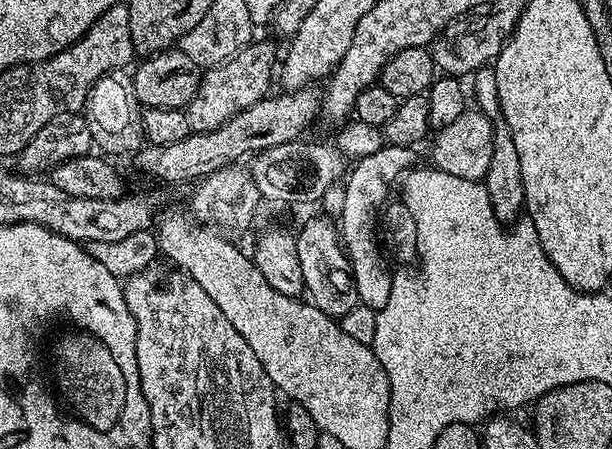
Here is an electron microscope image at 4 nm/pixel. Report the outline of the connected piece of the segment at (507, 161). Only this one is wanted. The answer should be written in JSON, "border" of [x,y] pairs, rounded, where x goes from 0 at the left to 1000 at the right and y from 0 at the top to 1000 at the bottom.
{"border":[[[794,145],[773,160],[770,169],[770,220],[778,245],[788,247],[796,263],[806,267],[806,312],[802,314],[802,367],[789,401],[796,421],[796,439],[802,439],[802,465],[809,483],[832,501],[858,468],[858,432],[855,430],[855,385],[848,385],[848,341],[842,341],[842,305],[835,305],[835,287],[828,269],[819,263],[815,234],[815,189],[812,160],[804,147]]]}

